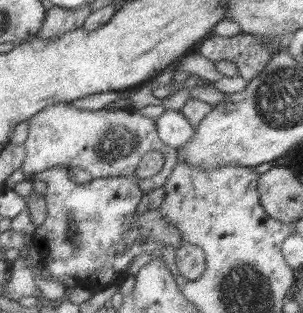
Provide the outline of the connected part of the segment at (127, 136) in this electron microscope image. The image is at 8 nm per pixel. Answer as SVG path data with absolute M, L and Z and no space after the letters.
M61 101L30 118L28 125L29 134L24 142L28 148L28 157L22 167L27 177L62 164L69 168L84 168L96 179L128 177L132 176L138 161L148 151L159 151L163 157L161 170L148 178L138 178L138 183L142 183L142 191L149 192L165 185L176 165L177 150L162 143L157 136L156 120L128 107L89 111L72 108L68 102Z

